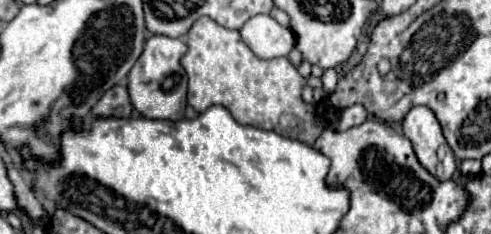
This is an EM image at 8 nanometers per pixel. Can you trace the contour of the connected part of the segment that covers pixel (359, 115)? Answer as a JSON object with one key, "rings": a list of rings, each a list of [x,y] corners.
{"rings":[[[352,105],[352,107],[348,107],[348,109],[344,109],[342,113],[340,113],[340,123],[338,123],[338,131],[346,131],[346,129],[350,129],[350,127],[356,127],[356,125],[360,125],[360,123],[364,123],[368,119],[368,113],[366,113],[366,109],[362,107],[362,105]]]}

